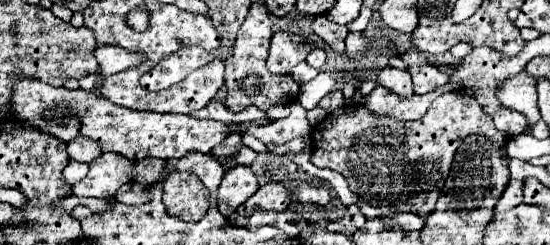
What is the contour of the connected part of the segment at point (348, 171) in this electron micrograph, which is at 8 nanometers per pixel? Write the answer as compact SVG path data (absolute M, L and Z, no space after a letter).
M443 94L423 118L413 122L375 116L363 104L343 106L313 128L311 162L317 168L341 172L349 188L373 206L405 208L427 218L445 184L445 174L449 174L449 162L453 162L455 150L469 134L487 136L501 146L507 142L507 136L495 128L493 118L469 94Z

